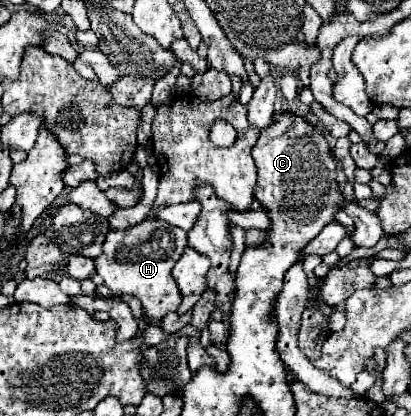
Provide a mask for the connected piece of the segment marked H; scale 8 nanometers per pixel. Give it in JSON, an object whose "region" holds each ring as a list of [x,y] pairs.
{"region":[[[145,219],[139,225],[113,231],[103,243],[103,253],[95,259],[97,273],[103,277],[103,283],[113,293],[127,293],[141,301],[143,311],[151,319],[161,319],[165,313],[177,311],[181,303],[181,293],[177,289],[175,279],[171,277],[171,269],[187,247],[187,233],[167,225],[161,219]]]}

